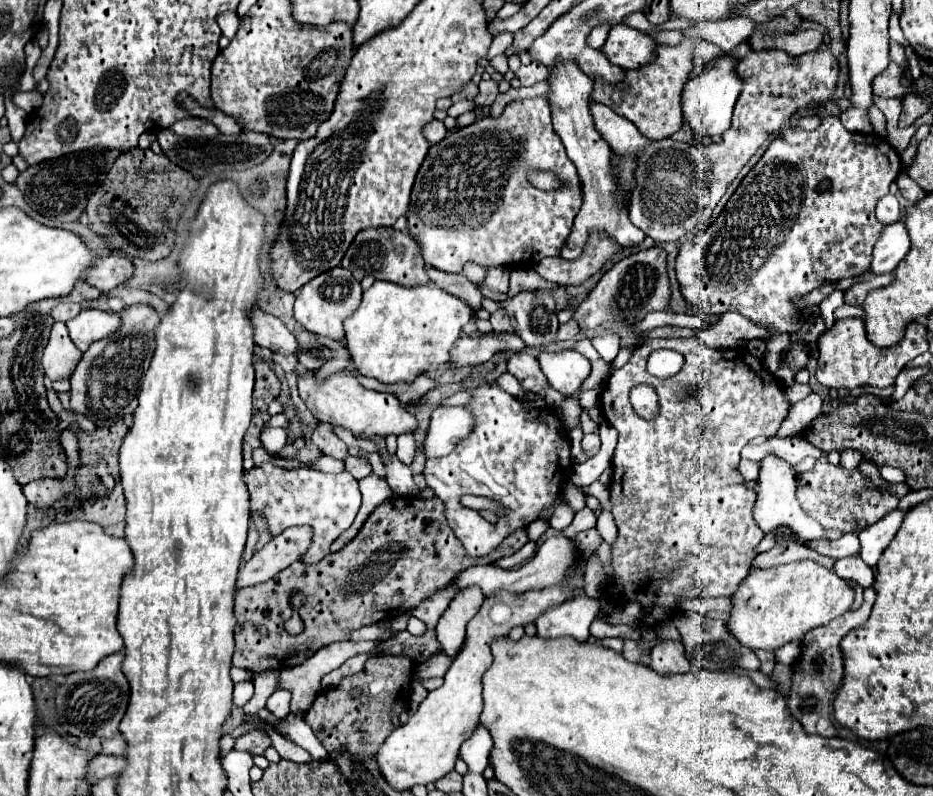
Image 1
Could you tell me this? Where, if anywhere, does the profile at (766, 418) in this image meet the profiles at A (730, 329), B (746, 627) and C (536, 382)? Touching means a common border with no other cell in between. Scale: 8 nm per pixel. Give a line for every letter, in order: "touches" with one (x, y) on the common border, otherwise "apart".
A: touches (710, 346)
B: touches (740, 583)
C: apart

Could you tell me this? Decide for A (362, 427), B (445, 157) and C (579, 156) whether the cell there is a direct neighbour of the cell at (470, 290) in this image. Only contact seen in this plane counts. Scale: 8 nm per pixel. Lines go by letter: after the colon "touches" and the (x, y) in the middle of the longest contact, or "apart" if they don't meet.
A: apart
B: touches (443, 270)
C: apart

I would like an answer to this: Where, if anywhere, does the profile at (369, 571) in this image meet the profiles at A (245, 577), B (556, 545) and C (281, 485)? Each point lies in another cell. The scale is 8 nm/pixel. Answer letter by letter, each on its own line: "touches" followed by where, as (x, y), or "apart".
A: touches (269, 578)
B: touches (469, 566)
C: touches (315, 562)

